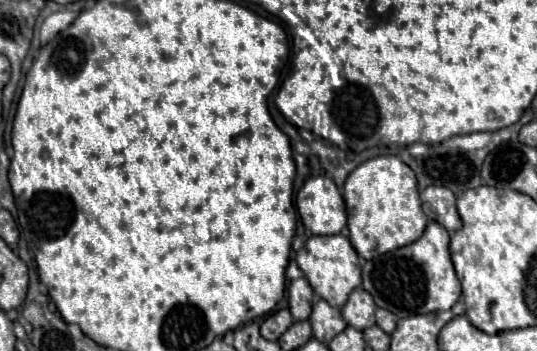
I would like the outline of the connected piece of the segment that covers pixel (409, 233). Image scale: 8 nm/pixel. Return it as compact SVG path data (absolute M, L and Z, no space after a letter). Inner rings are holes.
M377 156L359 164L345 180L343 198L347 204L349 240L363 260L407 246L425 230L427 216L421 210L415 172L399 156Z

